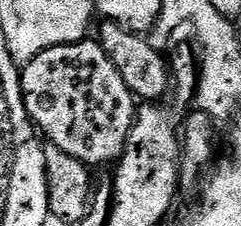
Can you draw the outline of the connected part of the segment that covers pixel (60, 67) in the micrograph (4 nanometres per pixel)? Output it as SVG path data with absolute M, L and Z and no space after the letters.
M98 40L71 41L68 45L51 43L47 50L41 51L22 66L21 84L28 117L37 126L38 132L44 138L47 136L46 140L50 144L65 151L65 155L73 155L73 159L88 167L107 164L110 166L122 157L125 143L129 139L129 131L135 122L137 98L129 91L129 87L125 87L121 71L113 67L109 55L105 55Z

